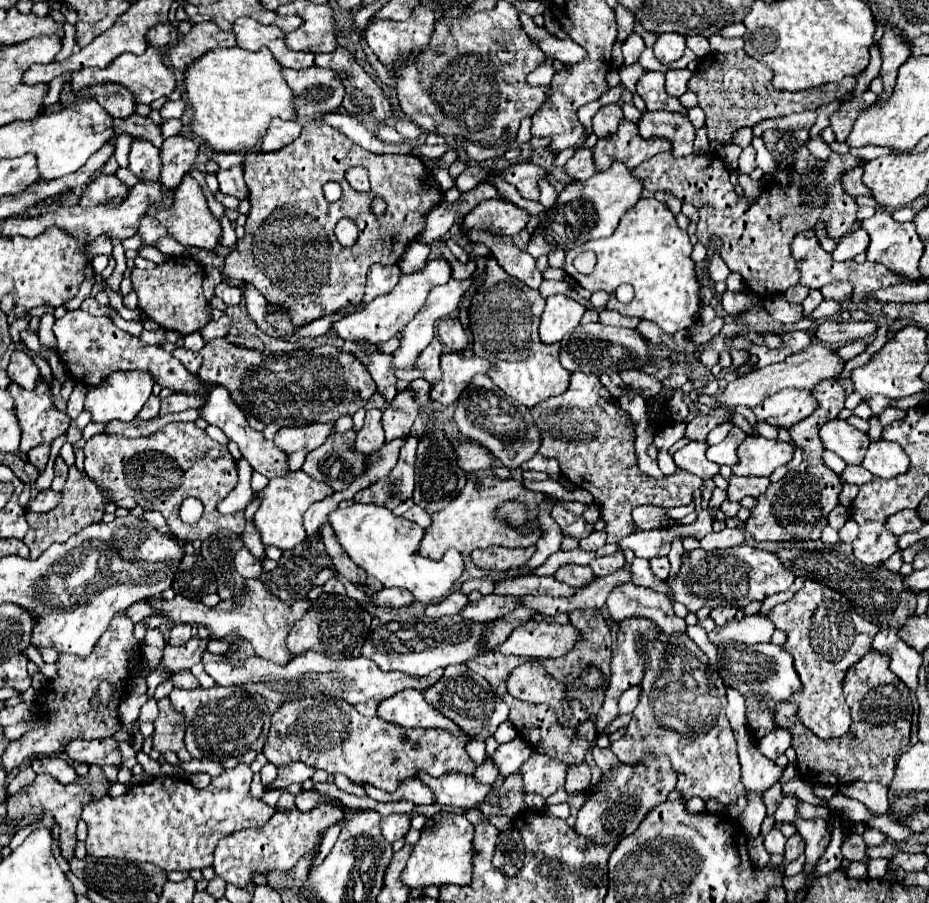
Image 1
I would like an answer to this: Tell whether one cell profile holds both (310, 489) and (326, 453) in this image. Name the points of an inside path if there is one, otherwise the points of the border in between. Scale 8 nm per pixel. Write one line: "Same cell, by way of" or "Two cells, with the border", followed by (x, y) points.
Two cells, with the border (302, 469), (313, 480), (329, 484), (334, 491)

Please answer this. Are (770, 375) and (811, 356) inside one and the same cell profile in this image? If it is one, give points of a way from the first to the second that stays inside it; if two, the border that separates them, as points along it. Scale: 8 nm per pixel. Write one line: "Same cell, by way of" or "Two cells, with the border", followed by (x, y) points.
Same cell, by way of (806, 367)

